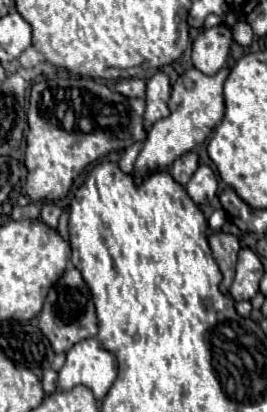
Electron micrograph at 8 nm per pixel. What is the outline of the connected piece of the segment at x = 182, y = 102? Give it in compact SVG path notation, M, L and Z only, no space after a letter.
M195 67L187 69L185 75L191 77L195 81L193 89L185 89L183 79L179 77L173 87L171 87L171 97L169 97L169 117L159 119L153 129L147 135L145 147L139 153L137 161L135 161L135 177L137 181L147 175L149 171L155 169L167 169L179 155L183 155L189 149L195 149L197 145L201 145L207 135L217 127L217 123L221 123L223 113L225 113L225 99L223 99L223 83L229 75L231 67L223 67L217 75L205 75L201 71L197 71Z

